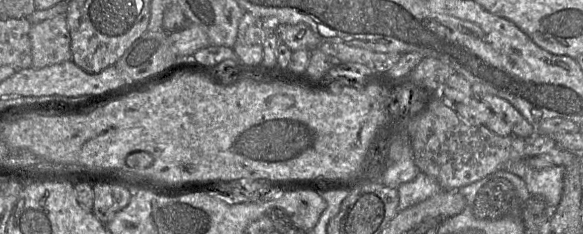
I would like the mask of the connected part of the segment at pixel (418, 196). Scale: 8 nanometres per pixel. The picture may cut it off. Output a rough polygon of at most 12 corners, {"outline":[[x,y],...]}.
{"outline":[[419,172],[398,186],[399,211],[412,207],[443,188]]}

